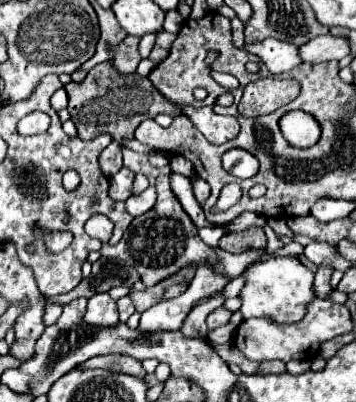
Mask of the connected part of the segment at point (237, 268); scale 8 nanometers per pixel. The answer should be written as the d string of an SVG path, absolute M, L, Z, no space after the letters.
M167 175L157 177L155 187L157 187L157 203L153 211L135 217L117 245L103 245L99 251L109 259L121 259L127 265L135 267L141 275L141 281L147 287L161 283L163 279L175 275L179 269L187 265L199 265L199 263L213 263L215 271L221 271L221 275L229 275L231 279L235 279L243 273L243 269L247 269L249 263L257 261L261 255L267 253L267 249L261 249L261 251L243 251L239 255L233 255L223 251L221 247L207 245L197 235L197 227L193 227L191 217L183 211L181 203L177 203L177 197L169 187L169 177Z

